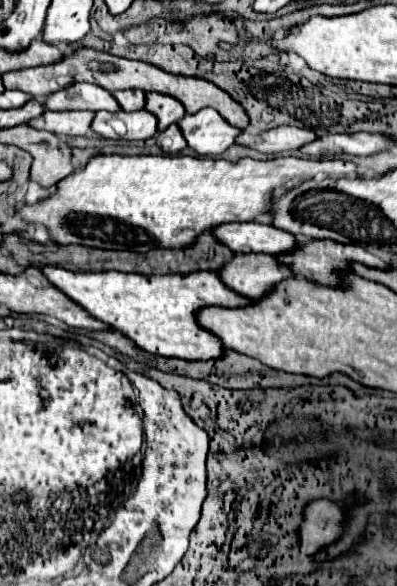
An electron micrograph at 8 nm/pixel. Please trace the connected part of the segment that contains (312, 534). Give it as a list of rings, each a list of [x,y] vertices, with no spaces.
[[[327,499],[315,501],[315,505],[307,505],[305,521],[301,523],[301,551],[305,555],[313,555],[323,545],[335,541],[341,535],[343,521],[343,505],[331,503]]]

